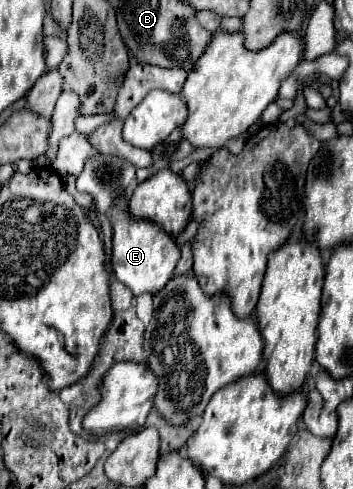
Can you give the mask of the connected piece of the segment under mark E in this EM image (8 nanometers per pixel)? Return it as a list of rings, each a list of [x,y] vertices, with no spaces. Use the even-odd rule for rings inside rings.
[[[117,199],[113,209],[113,273],[115,277],[133,289],[135,297],[141,293],[157,293],[173,277],[175,265],[181,257],[179,245],[171,239],[161,225],[153,221],[137,221],[127,213],[127,201]]]

